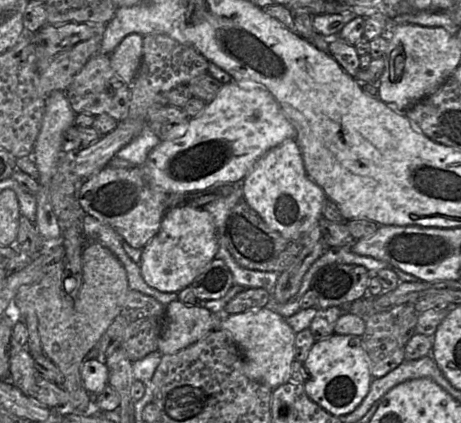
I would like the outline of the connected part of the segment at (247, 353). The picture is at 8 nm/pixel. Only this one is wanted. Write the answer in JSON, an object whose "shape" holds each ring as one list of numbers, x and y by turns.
{"shape":[[265,306,223,316,219,328,227,331,238,346,242,355,243,370,248,378,271,389,291,380,296,333,286,322,286,318]]}

